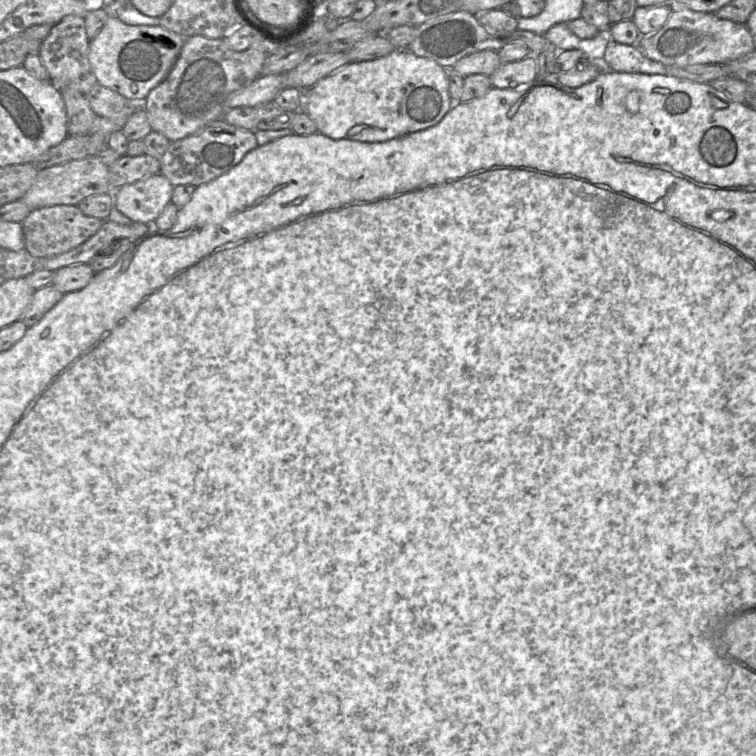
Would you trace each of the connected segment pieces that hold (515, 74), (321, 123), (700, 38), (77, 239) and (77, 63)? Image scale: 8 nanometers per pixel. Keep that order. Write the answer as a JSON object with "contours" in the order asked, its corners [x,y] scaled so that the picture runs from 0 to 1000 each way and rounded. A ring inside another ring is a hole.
{"contours":[[[[702,73],[690,79],[664,83],[647,104],[653,116],[689,116],[709,102],[709,74]]],[[[521,66],[496,79],[463,82],[401,119],[399,146],[418,164],[421,175],[438,184],[509,188],[575,167],[587,156],[601,138],[594,126],[594,93],[541,66]]],[[[893,5],[880,32],[869,42],[848,48],[841,60],[853,75],[880,89],[954,86],[999,66],[995,46],[985,33],[952,25],[944,17],[921,16]]],[[[71,271],[42,278],[28,294],[33,329],[45,340],[71,340],[98,329],[122,313],[139,291],[115,286],[102,271]]],[[[91,20],[69,36],[54,57],[52,75],[63,95],[65,107],[78,122],[85,118],[101,118],[110,127],[115,127],[130,111],[118,83],[116,69],[118,52],[111,22]]]]}

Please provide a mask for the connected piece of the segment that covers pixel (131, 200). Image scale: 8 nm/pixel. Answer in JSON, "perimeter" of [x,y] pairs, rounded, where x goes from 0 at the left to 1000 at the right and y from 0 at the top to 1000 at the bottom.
{"perimeter":[[[212,228],[151,254],[151,272],[177,295],[202,298],[226,267],[230,246]]]}

